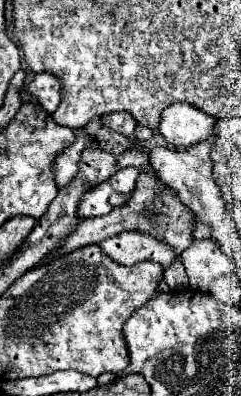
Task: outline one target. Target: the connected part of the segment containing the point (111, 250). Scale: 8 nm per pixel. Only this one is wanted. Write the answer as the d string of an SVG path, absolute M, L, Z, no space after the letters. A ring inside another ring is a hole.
M124 231L116 237L110 237L100 243L104 253L120 265L134 265L140 261L154 261L160 263L164 269L170 267L178 255L170 245L158 241L152 235L138 233L138 231Z

